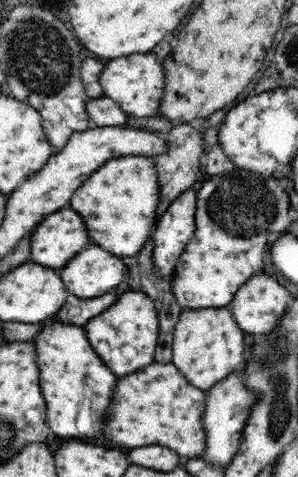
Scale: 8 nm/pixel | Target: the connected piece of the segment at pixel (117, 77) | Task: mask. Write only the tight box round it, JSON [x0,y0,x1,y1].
[100,53,165,119]

